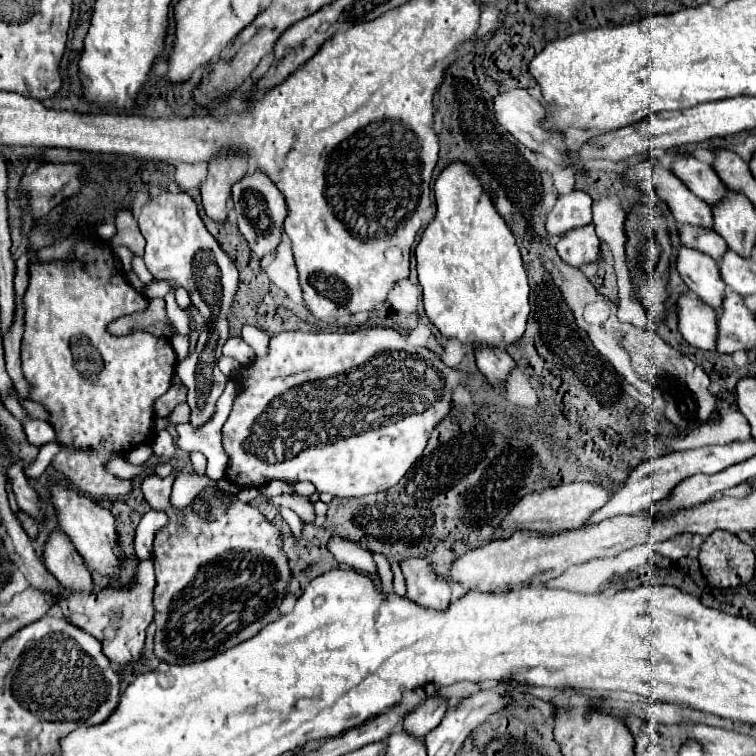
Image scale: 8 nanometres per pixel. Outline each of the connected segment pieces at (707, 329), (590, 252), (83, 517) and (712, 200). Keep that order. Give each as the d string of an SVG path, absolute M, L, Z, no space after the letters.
M694 294L678 298L678 326L684 340L698 350L716 350L718 324L716 312Z
M594 224L578 228L578 230L570 230L570 234L562 236L558 240L556 250L558 250L558 256L574 268L598 262L598 258L600 258L600 240L594 232Z
M54 484L50 494L52 494L52 504L56 508L56 514L58 514L60 530L72 540L74 548L84 558L88 568L102 576L118 578L122 574L120 562L126 558L126 554L120 550L116 518L110 514L110 510L104 510L94 500L80 496L74 488L64 488L60 484Z
M696 158L674 162L672 172L690 188L690 192L694 192L700 200L704 200L710 206L722 202L728 194L728 188L718 178L714 168Z

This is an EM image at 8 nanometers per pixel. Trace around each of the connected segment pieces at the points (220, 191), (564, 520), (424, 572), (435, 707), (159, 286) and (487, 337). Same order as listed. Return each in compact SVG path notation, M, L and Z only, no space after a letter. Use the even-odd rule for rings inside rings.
M220 158L218 162L210 162L208 178L200 188L202 206L208 218L224 224L230 210L230 188L246 174L248 162L242 158Z
M574 482L574 484L562 484L556 488L546 488L544 492L534 492L534 494L526 494L524 498L520 498L512 510L504 516L502 524L498 526L498 530L488 538L488 542L492 540L500 540L500 538L510 538L514 532L518 530L530 530L530 532L538 532L540 536L554 536L560 534L564 530L574 530L580 528L582 522L598 508L602 508L602 504L606 504L606 498L610 496L610 490L596 484L596 482Z
M408 558L402 564L402 572L406 576L408 586L408 600L432 608L432 610L446 610L450 606L450 586L446 582L436 580L430 570L430 564L422 558Z
M440 692L432 698L426 698L420 702L412 712L404 718L404 730L410 730L410 734L418 734L418 738L424 738L438 722L444 718L448 710L448 700L440 696Z
M158 280L158 282L154 282L154 284L148 286L148 296L150 298L165 298L167 294L168 282L164 282L164 280Z
M450 164L434 186L438 212L436 218L424 230L420 244L416 246L418 280L424 290L424 312L430 322L446 338L456 338L466 346L508 346L516 344L526 330L530 314L530 286L526 270L522 266L516 238L506 222L492 206L490 194L486 194L480 182L464 164Z

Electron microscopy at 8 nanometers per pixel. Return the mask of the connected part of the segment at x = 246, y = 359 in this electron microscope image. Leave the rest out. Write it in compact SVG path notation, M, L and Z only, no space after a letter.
M230 337L222 348L222 354L237 360L241 365L248 365L255 359L253 349L242 337Z

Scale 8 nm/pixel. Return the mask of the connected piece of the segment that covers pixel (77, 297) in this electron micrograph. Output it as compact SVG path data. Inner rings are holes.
M98 240L98 242L82 242L82 244L78 244L78 248L76 248L76 262L74 262L74 264L66 264L66 266L60 264L60 262L48 262L48 264L38 262L38 264L32 264L32 268L30 268L30 284L28 284L28 290L26 290L26 294L24 294L22 300L24 300L24 336L22 336L22 352L20 352L20 356L22 356L22 374L24 374L24 380L26 380L28 386L30 386L28 400L38 402L38 404L42 404L42 406L48 410L48 414L50 414L48 422L50 422L50 426L52 426L54 432L56 432L56 442L64 448L64 450L60 450L60 452L54 456L52 468L54 468L56 472L60 472L74 488L86 492L86 494L90 494L92 498L102 498L102 496L122 498L122 496L130 494L130 492L132 492L132 480L122 480L122 478L118 478L118 476L112 476L112 474L106 470L106 464L108 464L108 460L110 460L114 454L124 456L124 454L128 454L130 450L134 450L134 448L138 448L138 446L142 446L142 444L152 446L152 442L154 442L154 438L156 438L156 432L154 432L154 402L172 386L172 378L174 378L174 374L176 374L176 364L178 364L178 358L176 358L176 352L174 352L170 340L164 338L164 336L148 334L148 332L134 332L134 334L130 334L130 336L110 336L110 334L106 334L106 324L110 324L114 318L120 318L120 316L126 316L126 314L144 310L144 308L148 306L148 302L126 282L122 270L118 270L118 266L116 266L116 262L114 262L112 250L108 250L100 240ZM82 346L88 346L90 350L96 348L94 352L98 352L100 358L90 358L90 360L88 360L88 358L80 358L80 356L84 354L84 348L82 348Z

